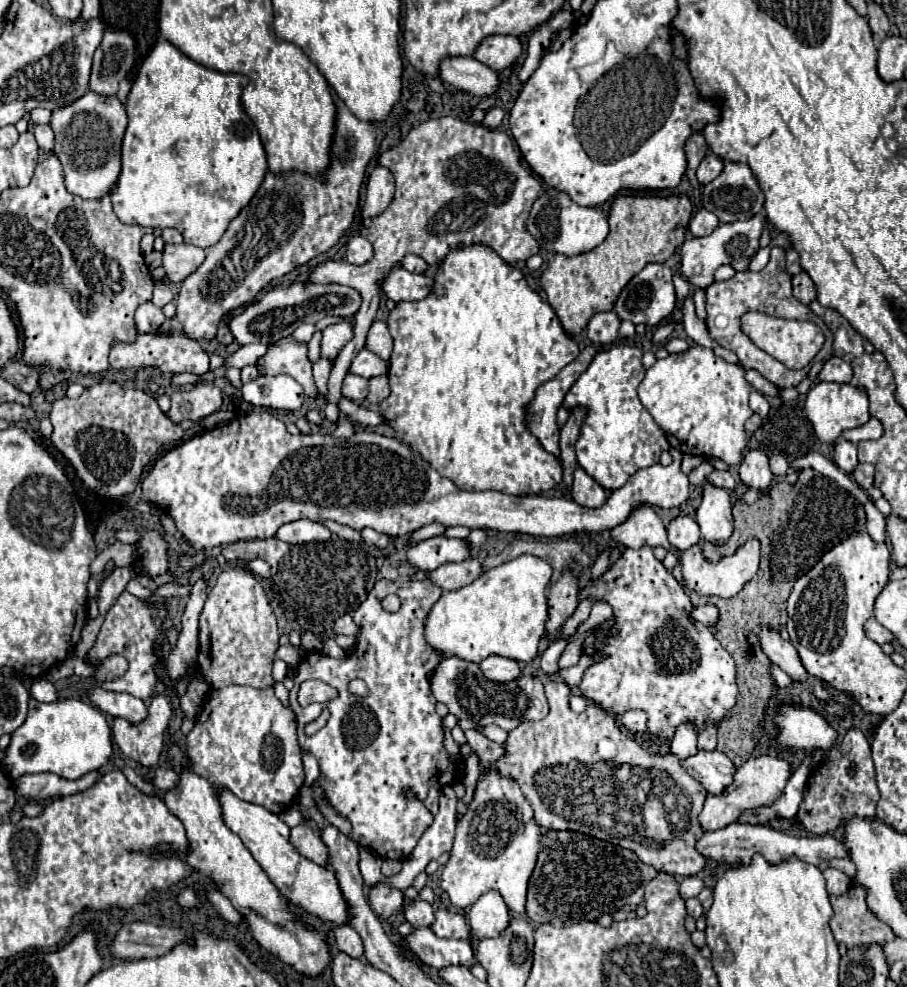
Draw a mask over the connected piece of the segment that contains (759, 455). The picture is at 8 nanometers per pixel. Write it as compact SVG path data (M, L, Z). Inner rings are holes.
M748 450L742 456L740 462L740 480L750 486L750 488L758 488L764 494L770 490L772 484L772 472L770 472L770 464L768 464L768 456L762 450Z

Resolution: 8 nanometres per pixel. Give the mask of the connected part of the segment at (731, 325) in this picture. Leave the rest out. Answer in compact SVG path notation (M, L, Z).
M774 246L770 250L770 262L760 270L760 272L738 272L734 278L724 280L724 282L712 282L706 288L708 294L708 302L706 302L706 326L710 332L710 338L716 340L720 346L736 352L736 356L740 358L744 368L754 368L758 370L766 380L770 380L772 384L776 384L778 388L794 388L810 370L812 364L808 364L806 368L798 370L798 372L782 372L782 362L778 362L776 358L772 358L770 354L762 352L758 346L754 346L750 342L748 336L744 336L742 332L742 316L748 312L762 312L768 316L776 316L776 318L792 318L792 320L810 320L816 326L822 326L822 332L826 334L826 342L824 348L820 350L820 354L814 358L814 362L830 358L832 356L832 332L828 330L828 326L824 324L824 320L820 316L816 316L808 306L804 306L802 302L798 302L792 296L792 276L786 272L786 250L780 246Z

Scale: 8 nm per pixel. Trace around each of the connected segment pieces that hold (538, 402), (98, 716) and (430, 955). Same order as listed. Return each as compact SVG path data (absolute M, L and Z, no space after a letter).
M596 346L584 348L574 362L570 362L566 368L562 368L558 372L556 378L552 378L550 382L546 382L538 388L536 398L528 406L528 426L530 426L532 434L556 458L558 458L558 432L560 432L560 426L556 422L556 412L558 412L566 392L578 378L578 362L580 362L580 372L584 372L590 364L590 358L594 358L596 354L598 354Z
M30 700L28 716L12 734L12 740L4 752L2 768L4 772L16 780L22 774L32 772L52 772L68 780L78 780L84 774L98 770L106 762L112 762L125 774L127 780L145 794L154 795L153 787L145 782L132 768L124 764L121 758L111 759L112 742L110 742L110 728L104 714L82 700L58 700L52 704L42 704L38 700Z
M414 928L404 936L406 948L424 964L432 968L444 968L450 964L472 966L472 946L464 940L438 938L430 928Z

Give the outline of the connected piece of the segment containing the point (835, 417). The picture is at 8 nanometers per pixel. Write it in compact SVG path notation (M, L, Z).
M818 382L810 388L806 396L806 416L814 426L816 436L830 444L840 438L840 434L848 428L856 428L868 422L868 396L864 388L852 384L836 384L836 382Z

